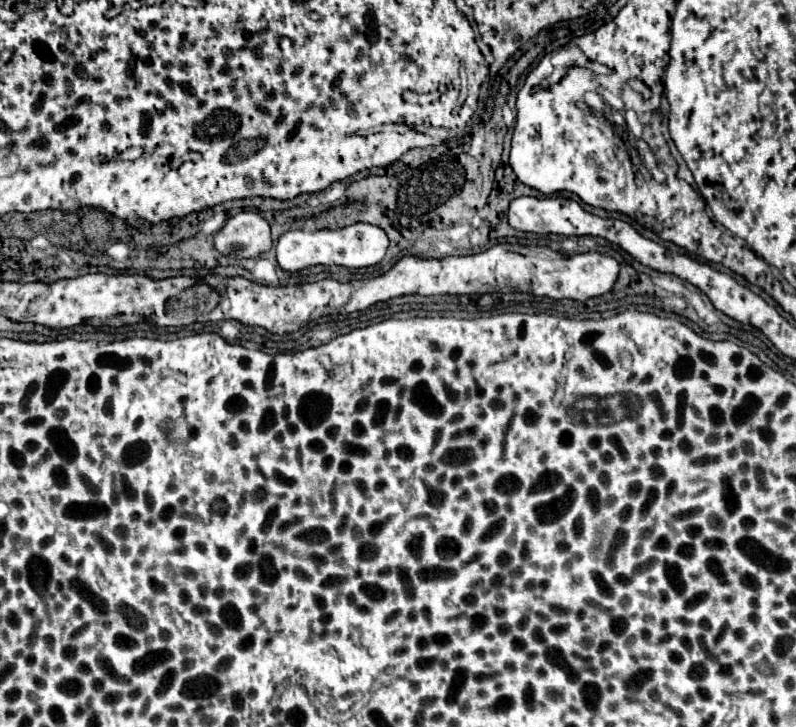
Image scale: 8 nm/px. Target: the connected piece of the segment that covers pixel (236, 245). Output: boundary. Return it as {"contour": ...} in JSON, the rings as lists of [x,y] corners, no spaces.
{"contour":[[[255,211],[237,213],[215,233],[215,249],[237,259],[253,259],[271,247],[269,223]]]}

